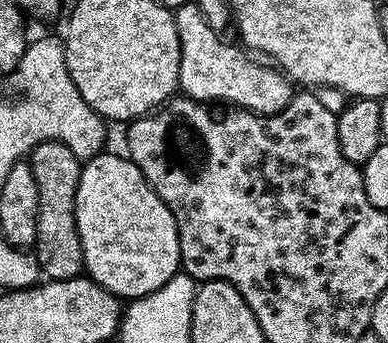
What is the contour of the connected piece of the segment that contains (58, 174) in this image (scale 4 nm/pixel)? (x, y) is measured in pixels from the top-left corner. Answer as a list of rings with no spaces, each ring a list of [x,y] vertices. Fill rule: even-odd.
[[[60,142],[40,143],[31,150],[28,161],[32,168],[32,176],[36,176],[36,184],[40,192],[40,204],[38,205],[38,215],[36,216],[36,240],[32,247],[32,253],[38,260],[38,269],[49,281],[66,282],[69,278],[79,277],[83,273],[82,265],[82,245],[80,236],[76,228],[76,188],[80,184],[83,163],[71,148]]]

